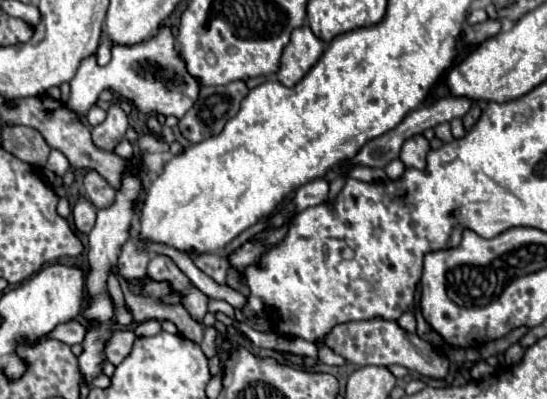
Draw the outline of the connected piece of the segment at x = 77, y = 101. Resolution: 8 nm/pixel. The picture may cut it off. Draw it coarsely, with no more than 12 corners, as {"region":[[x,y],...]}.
{"region":[[171,27],[81,61],[65,105],[85,117],[103,89],[181,119],[201,85]]}

